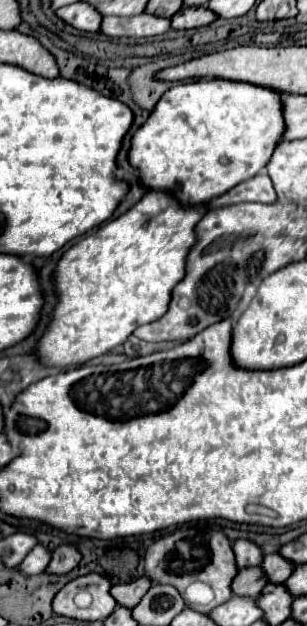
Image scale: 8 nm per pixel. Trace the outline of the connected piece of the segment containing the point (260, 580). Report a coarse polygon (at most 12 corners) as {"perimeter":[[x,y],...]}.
{"perimeter":[[244,568],[234,576],[232,592],[256,598],[266,586],[262,570]]}

